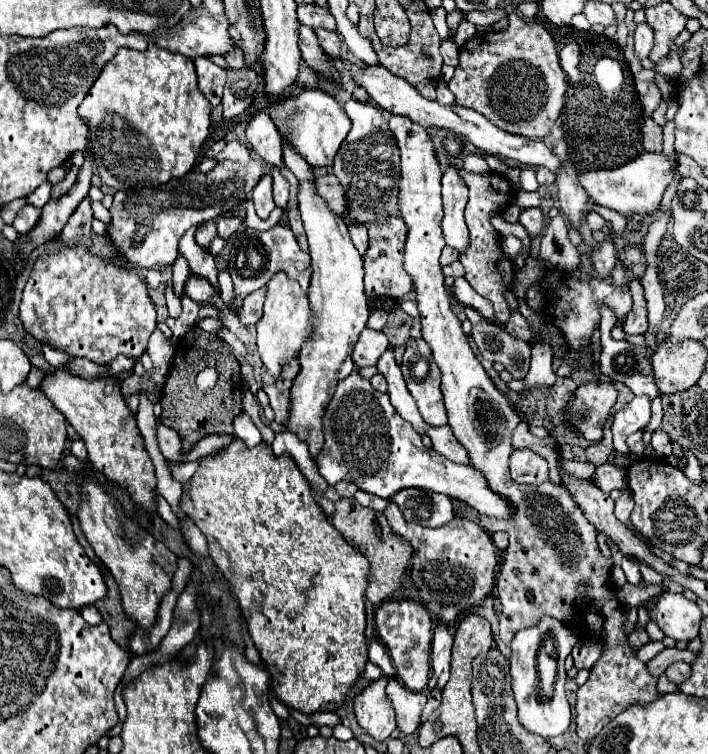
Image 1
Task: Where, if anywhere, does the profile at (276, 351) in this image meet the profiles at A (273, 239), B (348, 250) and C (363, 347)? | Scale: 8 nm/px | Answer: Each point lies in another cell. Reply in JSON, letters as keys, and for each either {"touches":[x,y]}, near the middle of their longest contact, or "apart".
{"A":{"touches":[280,271]},"B":{"touches":[312,323]},"C":"apart"}

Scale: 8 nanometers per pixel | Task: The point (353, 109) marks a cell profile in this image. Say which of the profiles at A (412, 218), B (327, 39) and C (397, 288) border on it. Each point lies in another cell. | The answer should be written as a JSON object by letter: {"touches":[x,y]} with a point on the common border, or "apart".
{"A":{"touches":[399,165]},"B":"apart","C":{"touches":[384,221]}}

